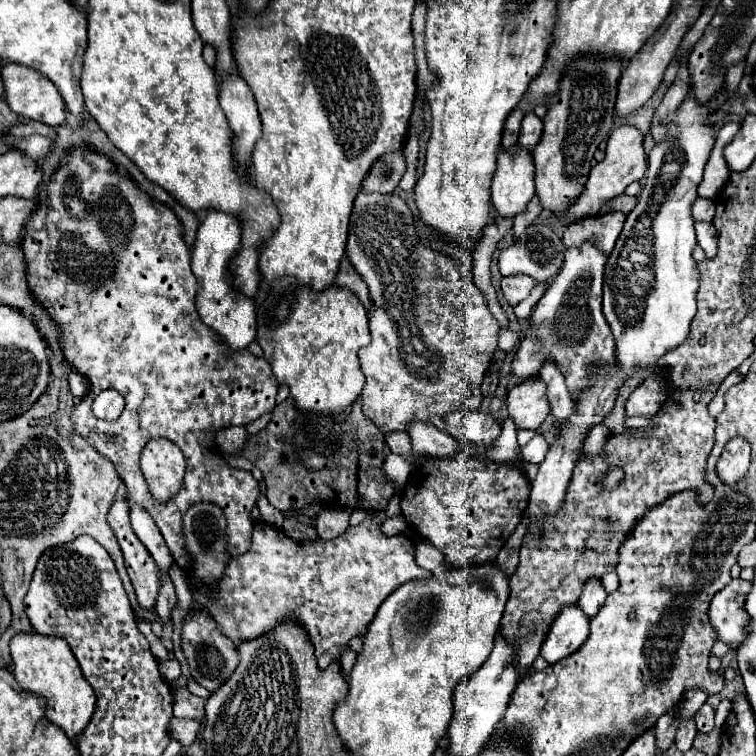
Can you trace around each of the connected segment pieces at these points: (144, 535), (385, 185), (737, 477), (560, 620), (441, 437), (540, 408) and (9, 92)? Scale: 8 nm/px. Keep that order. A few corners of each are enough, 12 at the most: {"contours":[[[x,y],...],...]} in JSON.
{"contours":[[[131,505],[139,541],[167,573],[171,557],[153,517]],[[403,149],[371,165],[363,193],[393,193],[405,171]],[[729,441],[717,471],[723,483],[735,485],[749,469],[749,443]],[[579,605],[561,607],[541,657],[557,663],[589,637]],[[415,421],[409,427],[419,455],[459,455],[459,439]],[[543,379],[507,393],[519,429],[537,431],[549,415]],[[1,69],[11,111],[49,127],[65,123],[65,101],[41,73]]]}

